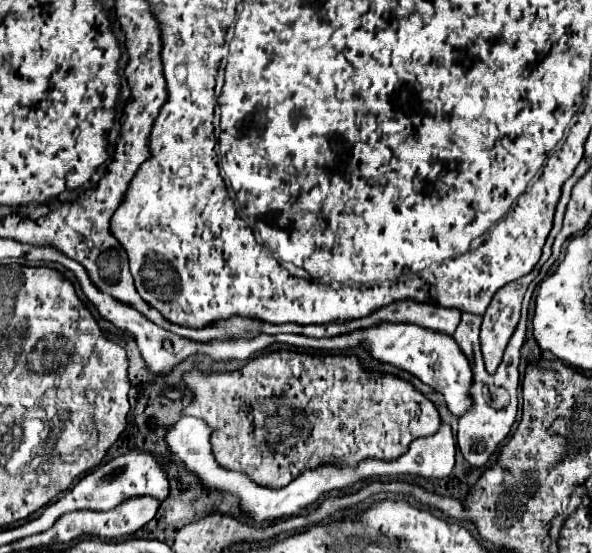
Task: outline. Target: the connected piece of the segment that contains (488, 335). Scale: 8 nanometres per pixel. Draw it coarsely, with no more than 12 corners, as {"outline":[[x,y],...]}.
{"outline":[[521,312],[483,320],[481,350],[489,374],[501,364]]}

